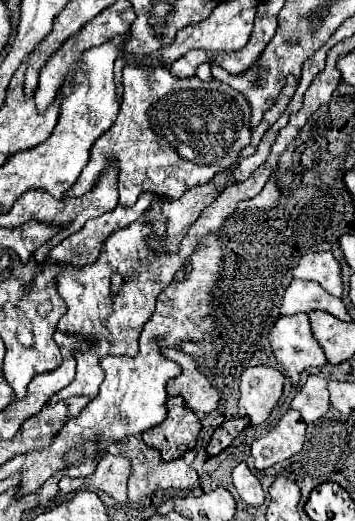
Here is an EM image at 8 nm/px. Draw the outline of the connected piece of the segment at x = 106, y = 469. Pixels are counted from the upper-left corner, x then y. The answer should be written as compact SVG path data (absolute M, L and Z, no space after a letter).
M105 454L97 466L97 472L87 478L63 478L59 480L59 490L79 492L79 490L101 490L113 500L127 500L127 478L131 474L131 464L123 456Z

